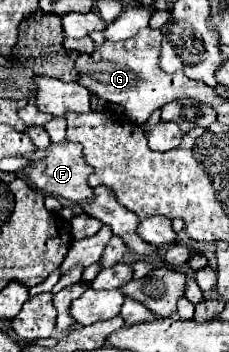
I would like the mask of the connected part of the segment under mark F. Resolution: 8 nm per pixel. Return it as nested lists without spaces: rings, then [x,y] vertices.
[[[71,141],[59,143],[59,145],[51,143],[47,159],[33,161],[21,173],[29,179],[29,183],[35,189],[39,189],[39,191],[43,191],[47,195],[63,197],[63,199],[69,199],[73,203],[85,203],[89,199],[93,199],[93,189],[87,183],[89,175],[93,173],[93,167],[89,167],[89,165],[83,163],[83,153],[81,153],[81,145],[79,143],[71,143]]]

